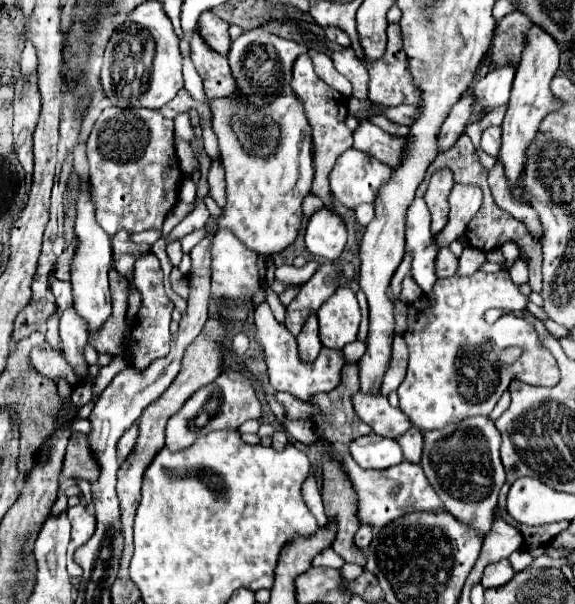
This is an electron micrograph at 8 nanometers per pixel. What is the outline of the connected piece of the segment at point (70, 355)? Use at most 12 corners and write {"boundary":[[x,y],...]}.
{"boundary":[[75,308],[61,312],[59,334],[65,358],[79,378],[87,376],[83,346],[87,322]]}

